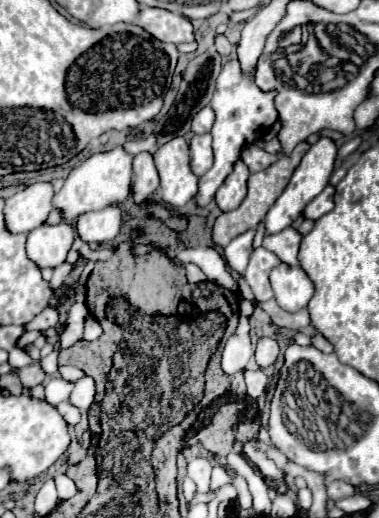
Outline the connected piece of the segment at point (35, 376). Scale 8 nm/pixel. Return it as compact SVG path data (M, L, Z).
M34 364L34 366L26 366L26 368L20 368L20 370L18 370L18 376L20 376L20 382L22 382L24 388L34 388L34 386L42 384L44 378L46 378L44 370L42 370L38 364Z

